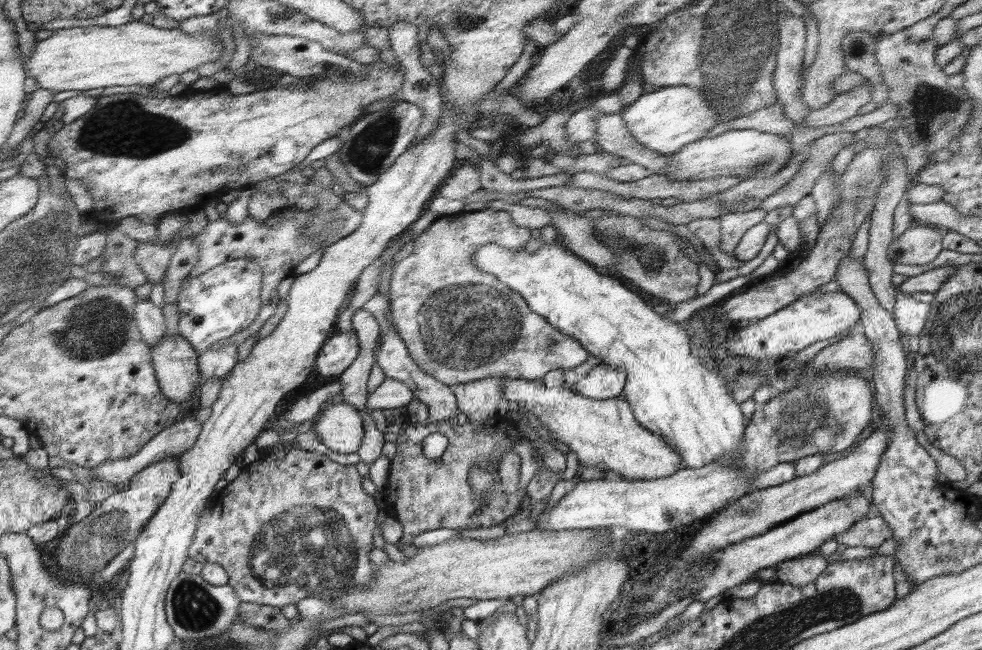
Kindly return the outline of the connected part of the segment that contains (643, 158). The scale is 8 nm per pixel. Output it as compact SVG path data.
M602 113L597 120L596 142L599 150L626 158L630 163L648 168L652 173L663 172L669 163L669 155L660 154L640 144L629 131L621 113Z

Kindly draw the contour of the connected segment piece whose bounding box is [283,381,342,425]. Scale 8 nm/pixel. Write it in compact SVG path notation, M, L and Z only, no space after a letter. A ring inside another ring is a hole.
M340 381L326 384L322 387L317 388L313 392L308 394L302 394L290 408L285 413L284 417L287 421L290 422L290 425L299 425L306 420L315 418L322 408L322 404L340 394L342 390L342 384Z

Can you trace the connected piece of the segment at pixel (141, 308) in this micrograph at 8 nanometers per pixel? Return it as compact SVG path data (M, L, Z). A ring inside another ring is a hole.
M140 299L135 306L134 317L138 323L140 334L150 347L166 335L166 325L162 309L151 299Z

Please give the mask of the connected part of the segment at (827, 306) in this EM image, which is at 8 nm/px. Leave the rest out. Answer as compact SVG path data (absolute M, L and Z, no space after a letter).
M840 291L830 293L814 292L788 305L786 309L763 318L762 321L739 325L738 330L727 336L725 347L734 356L744 356L754 360L776 358L779 355L791 355L804 350L814 342L834 338L838 334L849 332L862 317L862 307L851 295Z

